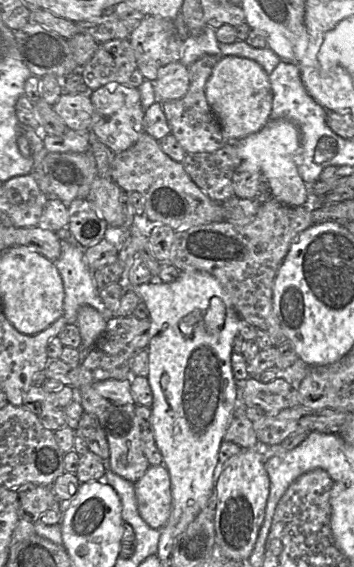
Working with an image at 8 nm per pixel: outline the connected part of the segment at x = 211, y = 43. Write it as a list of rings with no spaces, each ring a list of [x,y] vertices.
[[[205,26],[199,34],[190,34],[185,37],[180,62],[188,67],[205,54],[222,57],[215,31],[216,29]]]

